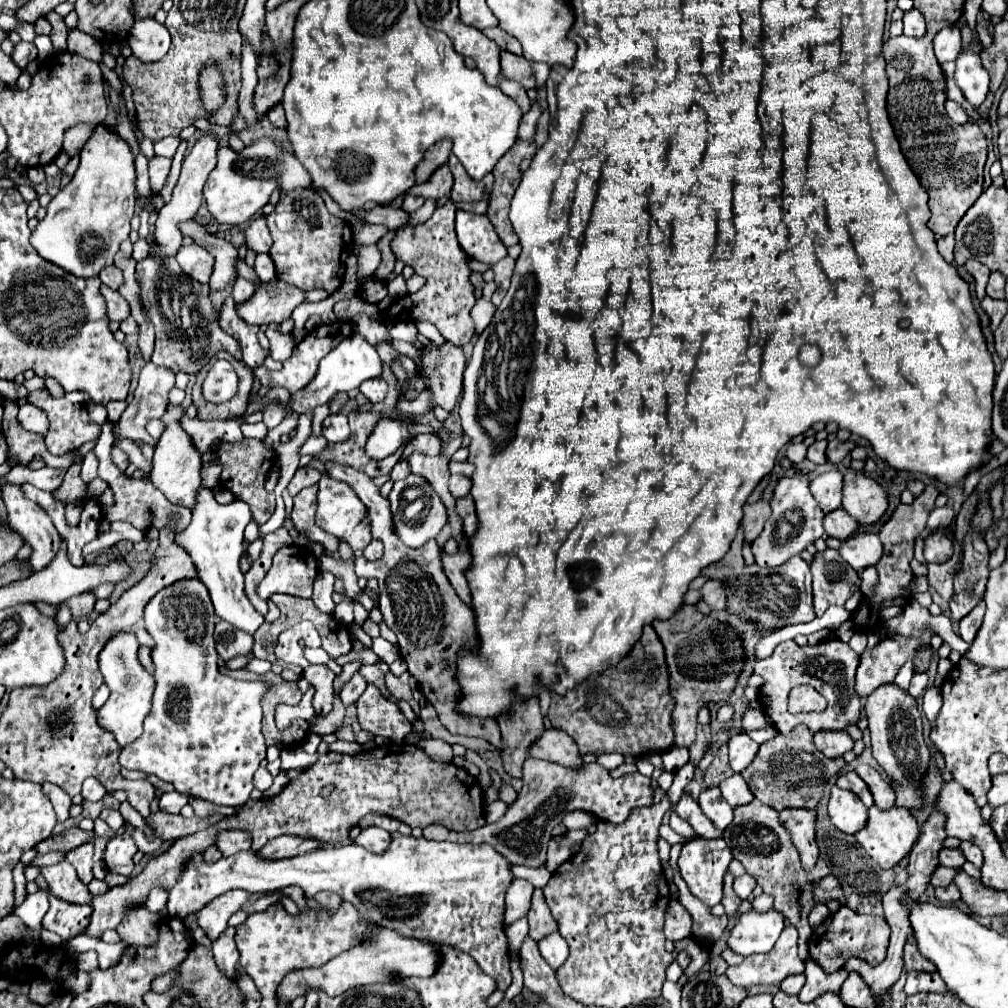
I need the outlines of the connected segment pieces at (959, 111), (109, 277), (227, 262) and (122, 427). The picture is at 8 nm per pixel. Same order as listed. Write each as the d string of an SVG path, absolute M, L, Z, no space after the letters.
M946 101L946 113L948 113L948 117L950 117L954 123L966 123L966 121L968 121L966 111L964 111L958 103L954 103L954 101Z
M108 265L100 271L100 281L112 289L118 289L118 285L122 283L122 271L118 271L114 265Z
M196 221L182 223L182 233L192 237L196 245L202 245L204 249L208 249L212 253L212 257L216 259L214 271L210 277L210 293L230 287L234 283L234 279L238 277L238 269L236 269L236 263L240 261L238 249L230 241L208 233L204 229L204 225L200 225Z
M146 363L144 369L140 371L140 383L134 391L134 399L122 413L116 425L116 433L120 433L120 437L136 439L138 443L150 443L155 449L157 444L146 431L146 421L162 417L172 387L174 387L172 369Z

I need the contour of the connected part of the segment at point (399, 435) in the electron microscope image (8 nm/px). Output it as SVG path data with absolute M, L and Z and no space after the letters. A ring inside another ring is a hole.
M382 419L374 428L374 431L368 439L366 453L376 460L384 459L390 456L400 446L406 437L410 437L405 424L401 424L391 419Z

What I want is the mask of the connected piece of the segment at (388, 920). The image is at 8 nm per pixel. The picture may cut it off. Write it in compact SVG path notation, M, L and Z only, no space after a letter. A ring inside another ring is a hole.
M394 833L390 849L382 855L370 853L354 841L340 847L320 847L282 861L266 861L256 857L254 851L246 851L206 865L202 855L194 855L182 879L170 889L166 907L172 917L182 919L230 889L274 893L288 885L298 885L308 899L318 891L332 891L344 901L350 901L362 917L378 927L394 929L404 937L444 943L468 953L496 981L498 991L506 991L512 975L502 917L504 895L512 881L510 861L490 845L430 841Z

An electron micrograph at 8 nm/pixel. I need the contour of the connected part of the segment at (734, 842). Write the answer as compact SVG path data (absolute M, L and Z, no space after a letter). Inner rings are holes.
M758 799L746 805L734 807L734 821L726 827L724 841L730 845L732 855L738 861L742 861L744 869L758 877L758 885L764 889L764 893L774 897L774 909L786 915L786 919L794 927L798 927L798 933L800 933L798 955L802 955L806 961L808 959L808 913L816 905L812 897L812 889L822 875L830 873L830 869L826 869L826 863L818 859L814 873L806 875L800 865L798 851L794 849L786 829L782 829L776 811L760 803Z

